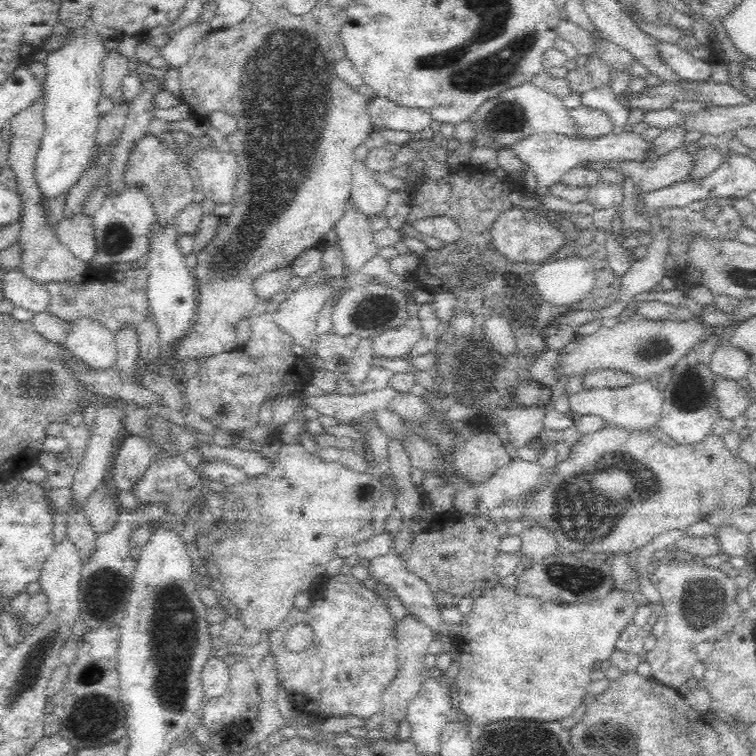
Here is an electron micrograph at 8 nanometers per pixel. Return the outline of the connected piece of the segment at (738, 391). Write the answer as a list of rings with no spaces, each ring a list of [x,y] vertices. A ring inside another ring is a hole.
[[[717,377],[714,382],[714,395],[718,403],[721,418],[733,420],[747,410],[750,394],[739,381]]]

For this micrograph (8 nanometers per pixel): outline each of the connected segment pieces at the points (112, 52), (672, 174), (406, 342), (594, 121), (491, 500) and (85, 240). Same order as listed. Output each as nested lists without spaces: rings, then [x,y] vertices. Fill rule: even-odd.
[[[110,48],[102,57],[101,96],[110,96],[110,100],[118,105],[128,105],[122,91],[122,80],[128,71],[130,58],[122,55],[118,50]]]
[[[676,147],[658,158],[642,161],[596,162],[596,164],[580,164],[599,169],[612,167],[628,176],[636,186],[644,192],[660,190],[676,184],[676,182],[690,179],[690,172],[694,166],[695,158],[684,147]]]
[[[410,316],[402,326],[384,330],[370,340],[373,356],[384,358],[384,360],[409,358],[414,346],[423,338],[419,318]]]
[[[580,105],[567,111],[579,136],[592,138],[615,130],[610,117],[602,110]]]
[[[520,457],[511,460],[510,464],[499,468],[488,481],[475,488],[462,489],[454,495],[453,508],[456,514],[473,514],[474,516],[485,516],[489,508],[516,501],[526,491],[530,491],[539,482],[542,475],[542,466],[538,461],[528,461]]]
[[[81,213],[62,219],[54,227],[60,244],[64,244],[75,258],[88,264],[96,257],[97,243],[90,216]]]

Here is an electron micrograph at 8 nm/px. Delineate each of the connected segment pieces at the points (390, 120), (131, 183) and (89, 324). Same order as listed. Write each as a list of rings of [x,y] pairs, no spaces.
[[[376,94],[368,101],[367,111],[374,131],[388,129],[419,134],[432,124],[432,113],[424,107],[403,107]]]
[[[146,135],[136,142],[126,164],[124,180],[127,186],[142,189],[146,193],[156,214],[156,224],[162,230],[168,229],[182,210],[199,199],[198,189],[194,187],[189,166],[184,163],[183,157],[162,143],[160,138]]]
[[[80,318],[70,325],[72,331],[65,345],[71,348],[74,355],[94,370],[114,367],[117,347],[112,332],[89,318]]]

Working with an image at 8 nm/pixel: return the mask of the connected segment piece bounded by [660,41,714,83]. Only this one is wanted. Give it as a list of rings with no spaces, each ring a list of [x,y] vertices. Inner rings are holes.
[[[660,41],[660,53],[666,63],[672,67],[672,72],[680,75],[687,82],[710,82],[714,74],[714,61],[712,59],[699,60],[692,57],[686,49]]]

